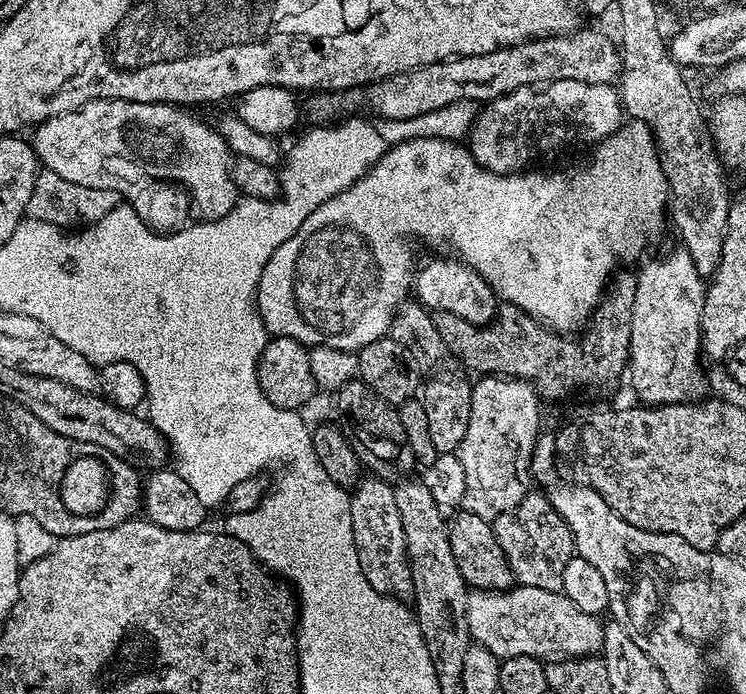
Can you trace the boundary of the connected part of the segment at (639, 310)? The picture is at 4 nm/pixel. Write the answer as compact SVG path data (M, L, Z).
M677 246L669 256L660 256L652 260L644 269L639 269L636 277L636 293L634 294L634 306L632 307L632 329L630 330L630 376L632 372L632 388L641 396L643 403L648 406L659 406L662 404L686 404L696 402L705 395L704 372L700 369L702 361L702 349L700 347L700 323L702 322L702 306L706 295L705 277L698 274L694 266L694 258L690 256L687 248Z

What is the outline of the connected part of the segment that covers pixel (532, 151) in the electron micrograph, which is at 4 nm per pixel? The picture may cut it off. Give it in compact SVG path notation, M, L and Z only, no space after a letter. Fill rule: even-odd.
M551 80L548 84L531 84L522 86L518 90L508 92L496 100L489 100L476 113L476 120L472 124L472 130L466 137L467 147L470 149L472 157L475 158L483 168L490 169L491 172L503 172L505 174L520 174L535 162L539 156L544 156L547 152L560 152L563 148L568 148L571 144L589 144L595 146L610 134L614 134L625 123L626 113L624 103L620 100L619 91L610 84L591 84L590 82L578 82L577 80Z

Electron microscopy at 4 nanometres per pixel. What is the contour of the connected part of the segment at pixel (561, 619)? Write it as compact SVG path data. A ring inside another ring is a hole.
M513 586L507 592L482 592L469 591L468 605L466 606L466 622L470 626L470 634L475 643L481 644L486 650L490 650L497 658L507 658L509 656L533 656L534 659L541 662L551 662L557 658L575 658L577 656L595 656L604 647L604 629L605 625L600 616L591 616L582 610L578 610L578 606L574 606L574 602L570 602L570 598L566 598L561 592L551 592L550 590L540 590L536 588L527 588L523 586Z

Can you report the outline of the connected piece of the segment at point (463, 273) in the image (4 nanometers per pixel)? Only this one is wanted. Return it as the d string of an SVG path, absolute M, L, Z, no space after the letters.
M428 260L414 272L414 296L419 303L432 312L458 314L466 322L487 327L499 315L500 300L496 292L463 260Z

